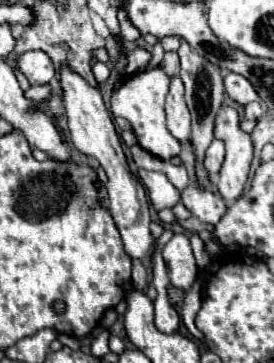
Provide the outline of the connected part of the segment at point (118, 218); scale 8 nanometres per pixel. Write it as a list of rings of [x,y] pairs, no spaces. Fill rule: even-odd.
[[[68,68],[62,70],[60,86],[62,86],[62,98],[64,98],[64,106],[66,106],[72,144],[82,154],[96,158],[106,172],[106,178],[108,178],[106,190],[108,190],[108,200],[110,200],[110,214],[116,222],[120,236],[122,236],[122,244],[124,244],[126,254],[134,260],[140,260],[142,264],[152,266],[152,248],[154,248],[156,240],[150,234],[150,204],[148,204],[142,182],[138,180],[136,174],[130,172],[126,154],[122,150],[122,140],[120,140],[120,136],[114,128],[110,110],[102,102],[100,90],[88,86],[78,74],[74,74]]]

